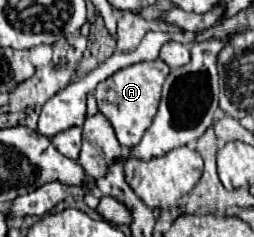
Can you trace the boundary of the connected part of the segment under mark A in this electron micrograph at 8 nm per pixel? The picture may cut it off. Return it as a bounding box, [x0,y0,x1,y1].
[95,58,169,148]

